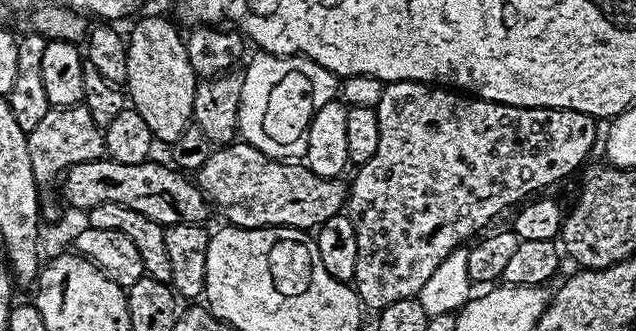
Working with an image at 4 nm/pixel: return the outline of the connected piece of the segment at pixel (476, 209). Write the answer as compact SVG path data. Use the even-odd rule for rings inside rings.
M395 80L386 83L383 98L379 98L376 110L379 118L379 146L375 149L375 155L366 164L360 165L356 169L357 177L354 178L353 184L351 180L347 201L347 215L355 226L355 239L359 241L359 258L355 262L352 283L355 285L357 296L366 309L380 310L391 306L391 302L414 299L418 292L423 290L424 283L431 277L431 274L435 273L439 264L467 242L464 240L470 239L469 241L472 241L478 234L484 233L490 227L488 224L500 212L507 211L509 207L512 209L514 206L520 205L526 198L545 190L540 190L540 188L545 188L548 184L553 184L556 180L571 175L573 171L576 173L586 163L584 160L588 158L593 143L596 140L598 143L599 140L599 132L597 136L598 121L579 110L520 108L519 106L496 104L490 100L479 100L472 94L462 94L460 91L450 90L445 86L421 84L418 80Z

